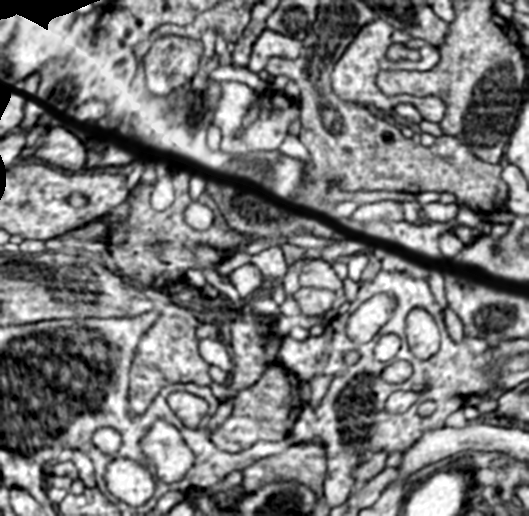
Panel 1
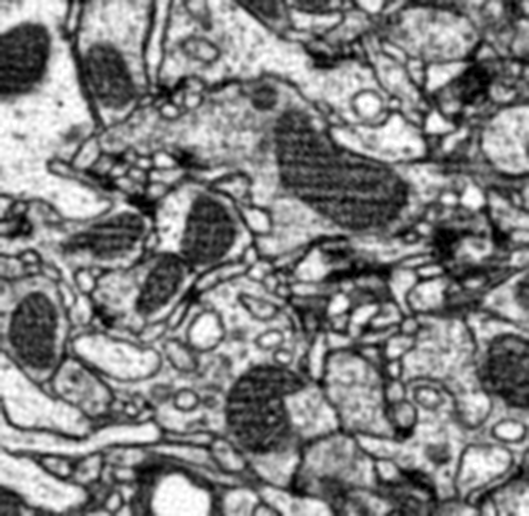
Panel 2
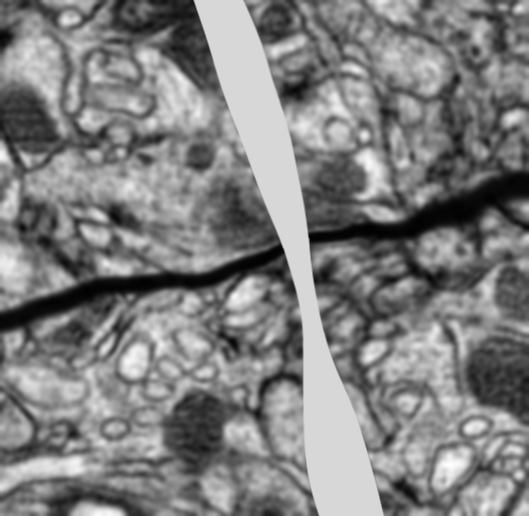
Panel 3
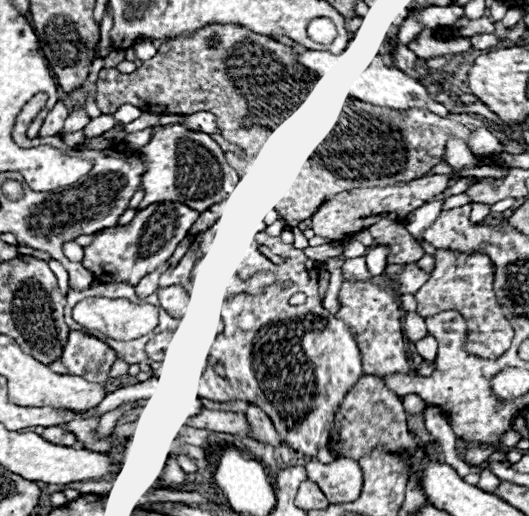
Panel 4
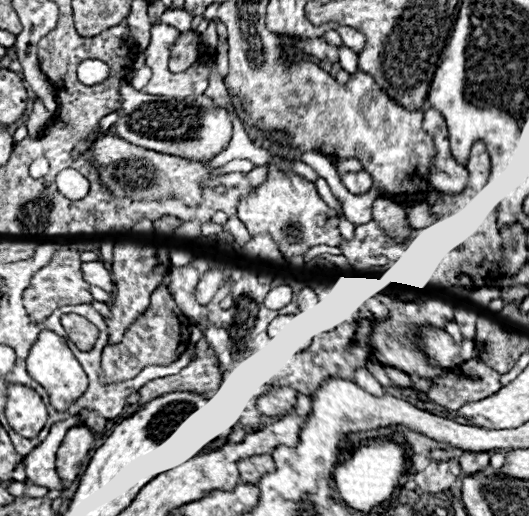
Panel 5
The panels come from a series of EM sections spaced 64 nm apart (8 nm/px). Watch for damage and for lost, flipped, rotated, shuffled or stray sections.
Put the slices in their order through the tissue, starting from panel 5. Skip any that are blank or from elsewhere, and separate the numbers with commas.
5, 1, 3, 2, 4

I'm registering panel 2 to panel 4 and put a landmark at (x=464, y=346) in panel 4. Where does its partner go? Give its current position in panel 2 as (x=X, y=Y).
(x=441, y=418)

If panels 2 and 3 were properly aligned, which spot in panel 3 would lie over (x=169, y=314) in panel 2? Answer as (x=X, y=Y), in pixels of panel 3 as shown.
(x=102, y=340)

